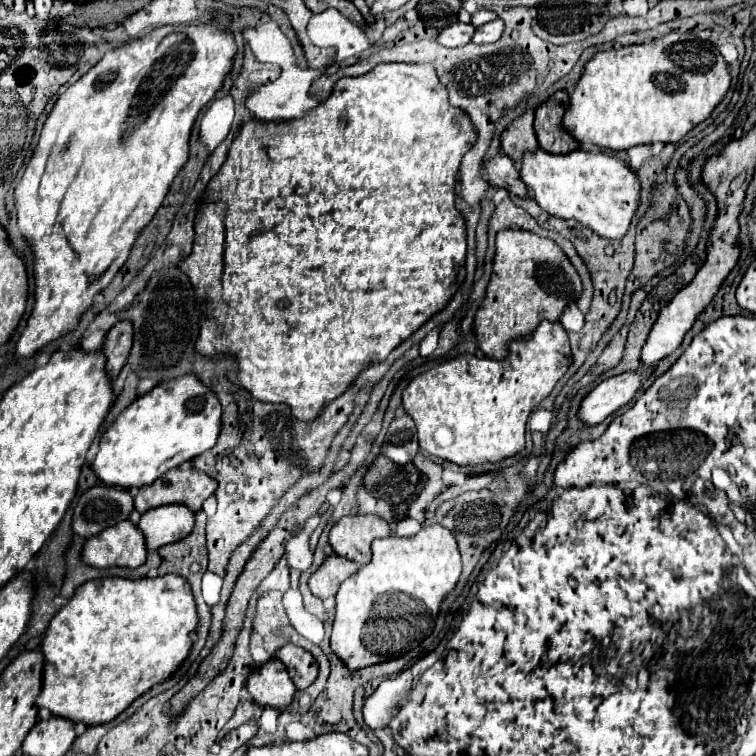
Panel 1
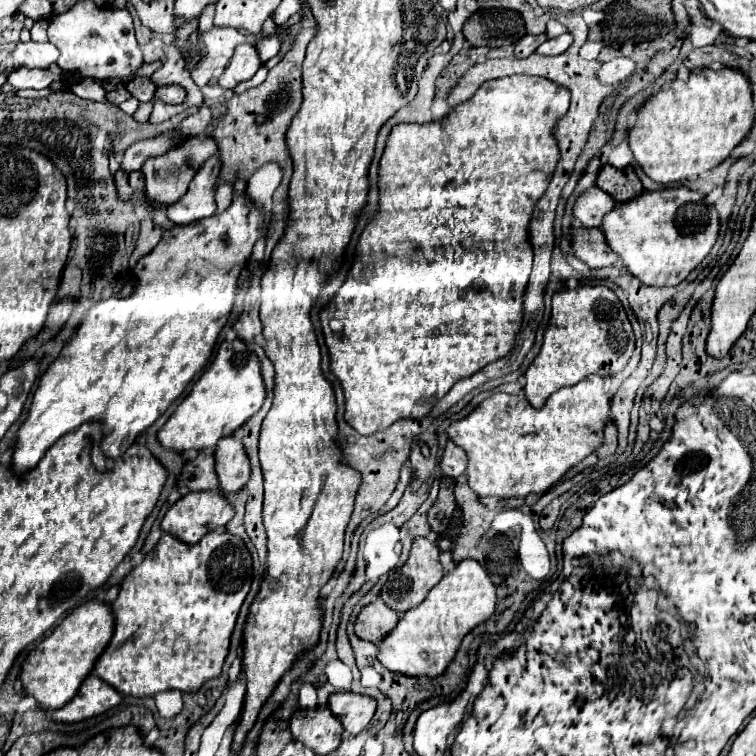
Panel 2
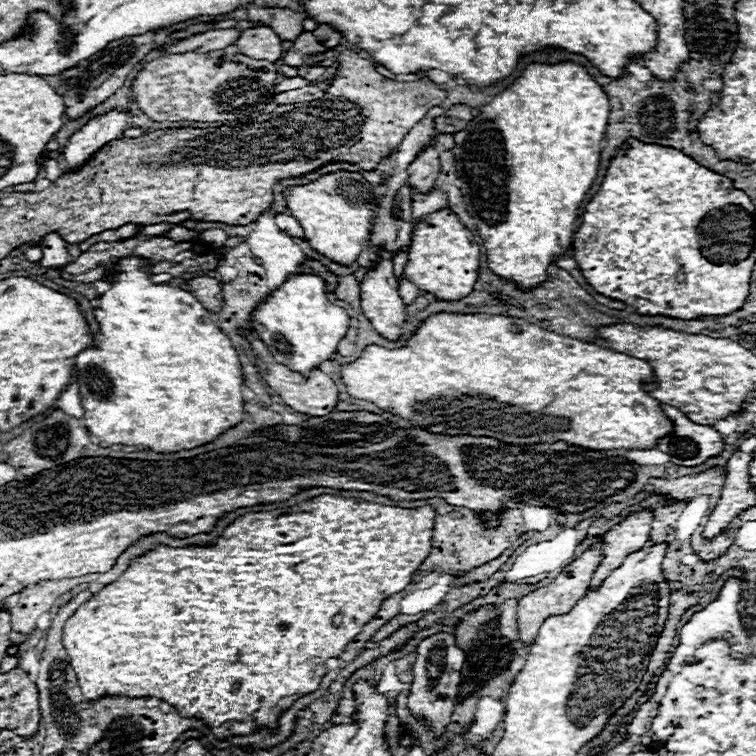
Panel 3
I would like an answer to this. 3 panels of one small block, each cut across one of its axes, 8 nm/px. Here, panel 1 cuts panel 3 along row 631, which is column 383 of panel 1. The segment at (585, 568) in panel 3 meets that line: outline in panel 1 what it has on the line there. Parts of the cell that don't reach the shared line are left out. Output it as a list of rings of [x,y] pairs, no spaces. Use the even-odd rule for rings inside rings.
[[[354,514],[354,516],[340,518],[332,526],[332,530],[330,530],[330,546],[334,548],[336,554],[340,554],[340,556],[344,556],[344,558],[348,558],[348,560],[364,566],[372,558],[372,552],[370,552],[372,540],[386,538],[386,536],[390,536],[390,524],[384,518],[374,516],[374,514]]]

